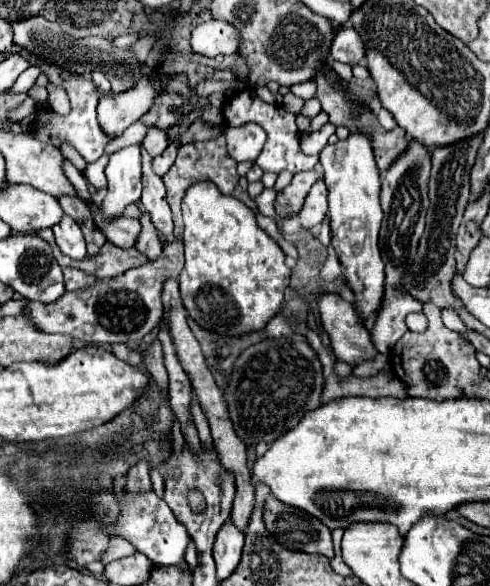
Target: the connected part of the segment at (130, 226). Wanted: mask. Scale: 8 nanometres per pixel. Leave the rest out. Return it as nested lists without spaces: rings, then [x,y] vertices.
[[[95,207],[95,211],[93,211],[93,219],[95,219],[95,225],[105,233],[107,241],[111,241],[113,245],[117,245],[121,249],[131,249],[137,243],[137,237],[141,231],[141,223],[137,219],[119,217],[119,219],[103,223],[99,207]]]

